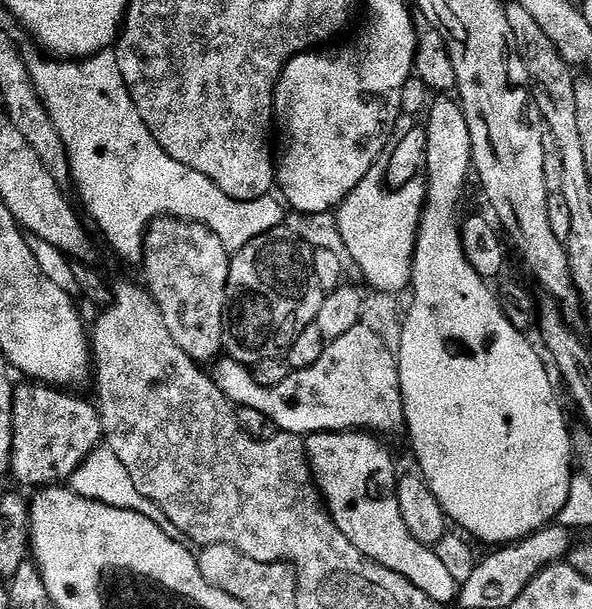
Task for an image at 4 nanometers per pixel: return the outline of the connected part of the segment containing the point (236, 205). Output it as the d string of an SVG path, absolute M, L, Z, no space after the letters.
M34 48L34 51L28 52L26 59L28 61L28 69L30 70L30 78L34 82L34 86L38 90L38 94L42 98L42 102L46 106L46 110L50 114L50 118L54 122L54 126L58 130L58 134L62 138L62 142L66 146L66 154L68 155L68 165L72 171L70 180L76 188L80 191L80 200L84 203L83 211L89 212L92 215L92 220L98 227L104 231L104 236L108 239L108 244L121 256L124 260L139 261L144 254L144 236L148 232L148 228L156 220L162 216L172 216L175 220L191 220L193 224L205 224L214 234L218 234L218 238L222 238L222 246L226 246L226 250L230 254L235 254L238 250L242 250L242 246L246 246L254 238L258 238L262 234L272 232L275 228L281 227L284 224L287 231L295 234L296 237L302 238L304 242L312 249L327 249L337 254L339 261L342 262L345 279L353 285L360 285L359 283L365 280L371 287L371 291L385 292L391 294L400 294L400 291L407 289L412 283L412 256L416 253L416 238L420 234L420 220L424 215L424 210L428 202L428 186L423 179L417 178L406 182L402 187L393 190L386 186L387 172L389 170L389 162L393 152L398 148L400 142L410 134L412 129L418 126L415 117L408 114L401 113L398 121L394 124L394 130L388 136L387 142L384 144L384 152L372 164L370 170L363 176L362 182L358 182L358 186L352 193L350 193L344 203L340 205L338 211L335 213L319 212L318 214L308 214L305 212L289 213L287 222L284 222L284 212L286 208L283 203L275 195L269 194L258 198L257 200L235 200L230 198L222 190L218 190L218 186L214 186L214 182L210 182L210 178L206 178L206 174L198 174L198 170L190 170L190 166L182 166L182 162L174 162L174 158L170 158L170 154L166 154L166 150L162 150L162 146L158 146L158 142L154 138L154 134L150 134L150 130L146 130L146 122L142 122L142 118L138 114L138 110L134 106L134 98L130 98L130 90L126 86L126 82L122 78L122 70L116 61L116 53L112 50L105 50L97 52L95 56L87 57L79 62L70 60L61 60L53 58L51 55L45 54L43 51Z

